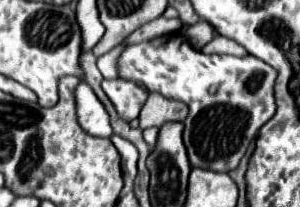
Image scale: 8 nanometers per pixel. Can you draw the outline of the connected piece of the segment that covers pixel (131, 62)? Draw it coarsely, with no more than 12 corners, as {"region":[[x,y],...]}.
{"region":[[181,31],[127,45],[121,79],[187,103],[193,167],[235,169],[277,71]]}

